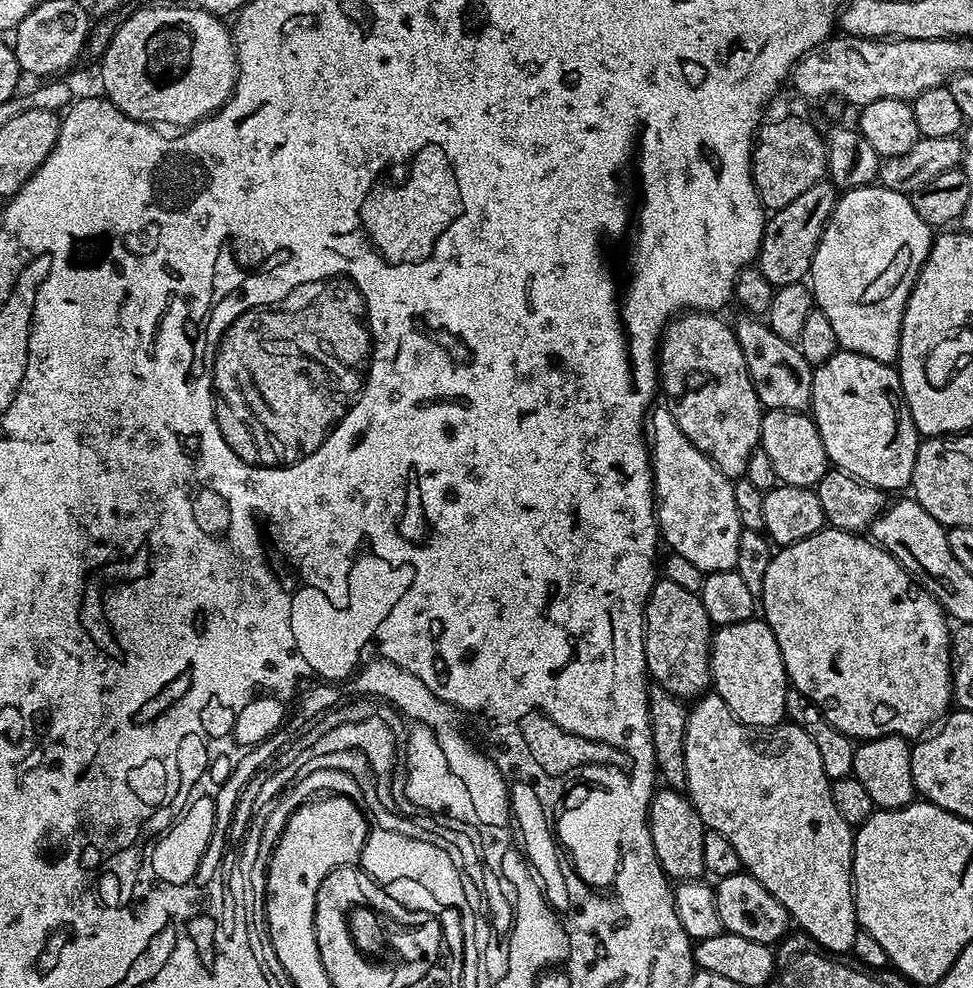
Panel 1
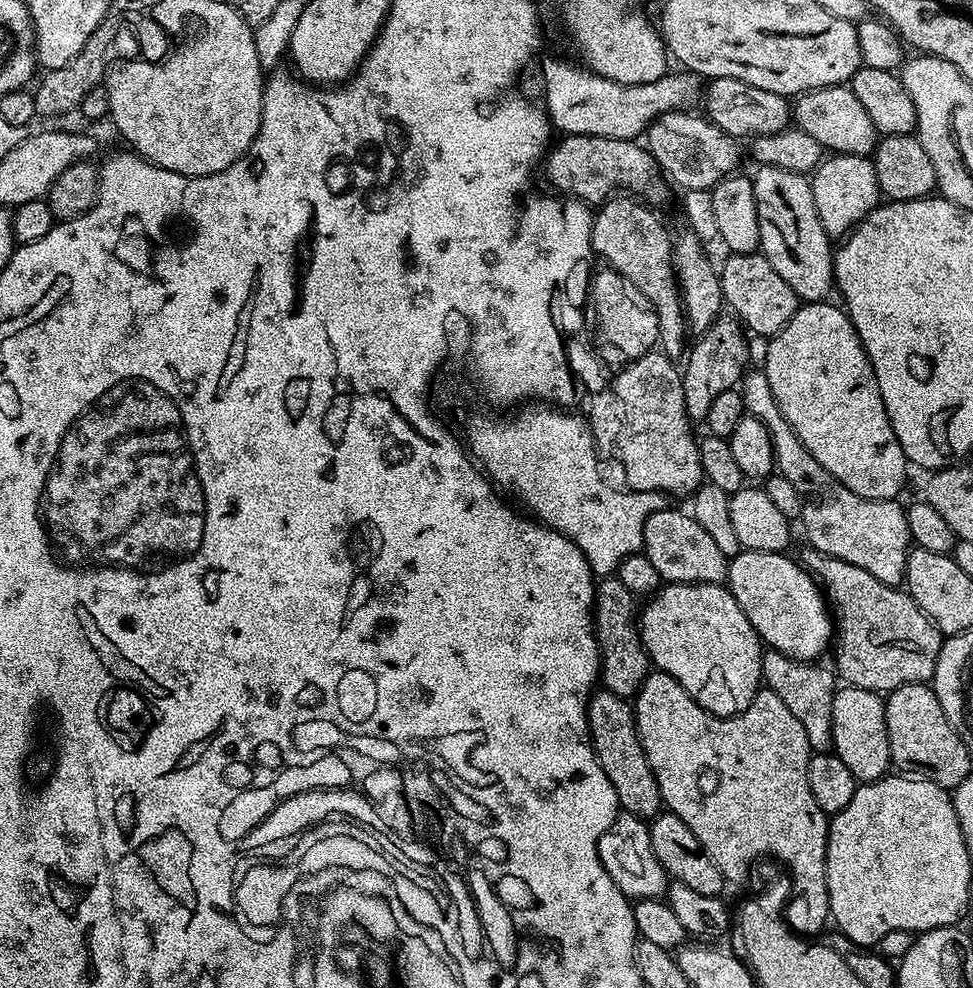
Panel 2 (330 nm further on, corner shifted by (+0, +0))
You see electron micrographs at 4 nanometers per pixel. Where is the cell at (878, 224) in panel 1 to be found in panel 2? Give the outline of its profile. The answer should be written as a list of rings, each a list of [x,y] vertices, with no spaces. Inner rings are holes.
[[[825,155],[816,171],[811,173],[810,179],[818,218],[822,218],[822,226],[832,238],[847,236],[868,213],[875,210],[882,200],[876,167],[866,156]]]

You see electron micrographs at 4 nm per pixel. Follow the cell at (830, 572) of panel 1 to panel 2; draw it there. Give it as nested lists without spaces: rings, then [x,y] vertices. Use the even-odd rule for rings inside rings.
[[[741,550],[728,562],[728,578],[726,587],[734,594],[738,606],[742,606],[742,614],[750,618],[750,626],[754,626],[761,641],[771,651],[781,652],[795,660],[816,662],[824,651],[829,651],[834,640],[834,620],[826,603],[825,593],[815,576],[804,567],[803,563],[794,561],[784,552],[749,552]]]

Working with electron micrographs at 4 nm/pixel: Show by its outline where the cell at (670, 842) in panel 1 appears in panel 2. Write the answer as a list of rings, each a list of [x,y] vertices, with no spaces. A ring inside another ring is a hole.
[[[593,691],[588,698],[588,736],[592,740],[592,748],[596,751],[602,770],[606,770],[606,778],[610,778],[614,786],[621,809],[641,818],[659,816],[662,801],[658,782],[642,750],[640,737],[636,735],[636,713],[633,705],[625,697],[613,692]]]

